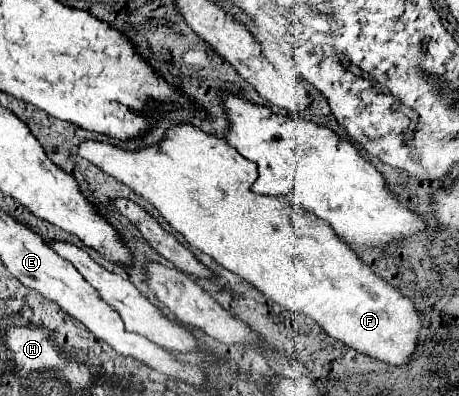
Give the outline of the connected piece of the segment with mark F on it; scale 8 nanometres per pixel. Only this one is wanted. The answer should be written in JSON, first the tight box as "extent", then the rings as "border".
{"extent":[77,122,423,366],"border":[[[183,122],[167,128],[165,138],[153,146],[125,150],[107,142],[83,140],[77,146],[77,154],[101,168],[105,174],[129,186],[149,204],[153,204],[159,214],[187,238],[191,246],[199,248],[217,264],[253,284],[269,300],[277,302],[289,312],[305,312],[305,316],[313,318],[325,332],[329,332],[331,338],[341,340],[357,352],[369,354],[393,366],[407,364],[411,360],[417,332],[423,324],[423,318],[417,314],[413,302],[401,296],[379,276],[375,276],[375,272],[339,240],[339,236],[325,220],[299,206],[289,204],[285,196],[255,194],[251,190],[253,182],[257,180],[255,162],[243,158],[227,142],[219,140],[217,136],[205,134],[189,122]]]}

